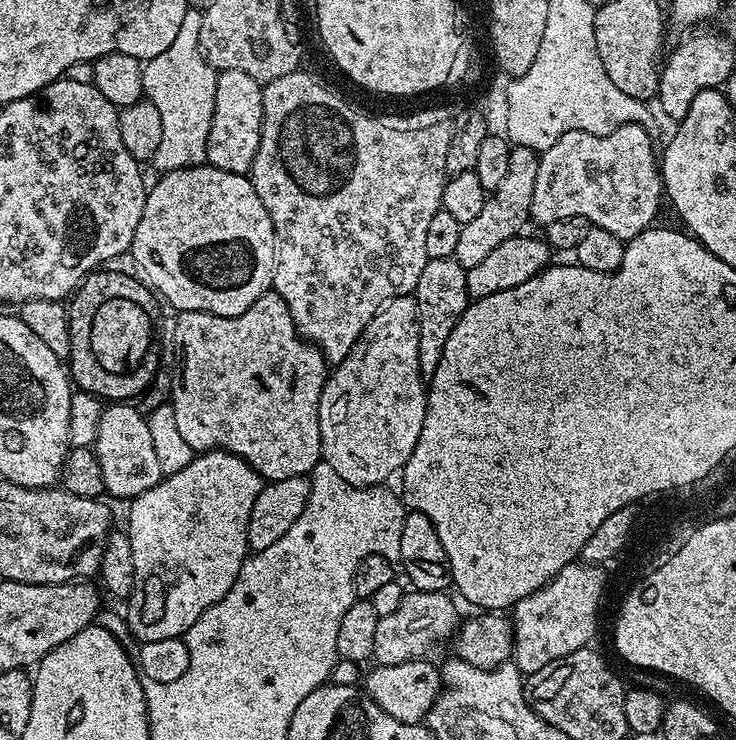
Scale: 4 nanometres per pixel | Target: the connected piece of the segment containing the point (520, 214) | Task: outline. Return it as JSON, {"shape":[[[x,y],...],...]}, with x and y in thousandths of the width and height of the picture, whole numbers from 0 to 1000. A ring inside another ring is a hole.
{"shape":[[[697,199],[693,226],[688,241],[677,250],[677,257],[662,261],[662,270],[649,295],[633,300],[622,316],[622,338],[618,351],[630,364],[639,364],[658,353],[670,336],[675,336],[690,322],[698,322],[713,312],[712,301],[719,301],[726,273],[726,245],[731,242],[734,212],[723,200]]]}

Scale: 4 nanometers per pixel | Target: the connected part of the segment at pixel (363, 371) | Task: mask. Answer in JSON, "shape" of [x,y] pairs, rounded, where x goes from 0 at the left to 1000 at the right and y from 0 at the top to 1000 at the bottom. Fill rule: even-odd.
{"shape":[[[564,399],[542,400],[516,418],[497,441],[484,466],[463,492],[447,501],[432,543],[435,609],[439,626],[454,630],[455,638],[484,658],[520,655],[542,639],[568,603],[573,570],[579,565],[582,524],[568,495],[568,408]]]}

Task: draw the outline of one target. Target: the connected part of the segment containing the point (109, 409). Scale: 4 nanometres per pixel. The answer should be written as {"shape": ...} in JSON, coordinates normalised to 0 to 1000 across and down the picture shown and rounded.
{"shape":[[[152,543],[143,550],[139,565],[133,570],[133,592],[128,601],[128,609],[133,619],[133,630],[139,630],[139,651],[141,665],[145,669],[159,670],[167,678],[178,677],[192,670],[198,662],[204,662],[220,647],[220,639],[215,630],[215,618],[209,614],[209,601],[204,593],[204,576],[197,558],[179,543]]]}

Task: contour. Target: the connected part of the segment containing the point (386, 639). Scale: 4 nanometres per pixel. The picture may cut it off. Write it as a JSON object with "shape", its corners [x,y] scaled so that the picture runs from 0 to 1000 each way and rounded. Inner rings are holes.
{"shape":[[[556,799],[546,808],[541,824],[516,835],[514,851],[508,851],[505,892],[512,899],[569,892],[580,888],[582,880],[595,874],[607,859],[609,864],[618,861],[628,831],[611,807],[609,800]]]}

